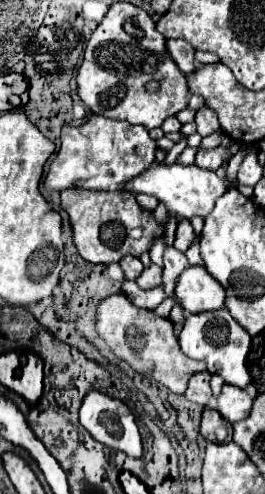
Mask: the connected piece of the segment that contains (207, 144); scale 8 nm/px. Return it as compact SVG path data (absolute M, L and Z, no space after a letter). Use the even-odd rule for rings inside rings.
M217 129L215 133L203 137L203 141L201 141L201 149L215 149L215 147L219 147L221 141L223 141L223 137L225 137L225 133L223 133L221 129Z

